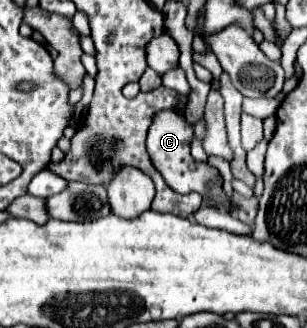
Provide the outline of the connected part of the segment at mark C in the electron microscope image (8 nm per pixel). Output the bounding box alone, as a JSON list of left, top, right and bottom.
[147,111,237,213]

